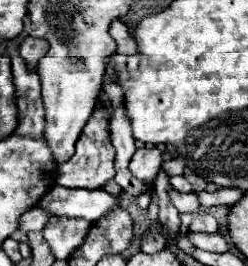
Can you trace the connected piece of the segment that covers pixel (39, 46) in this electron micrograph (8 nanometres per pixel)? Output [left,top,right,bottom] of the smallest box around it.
[18,37,48,69]

